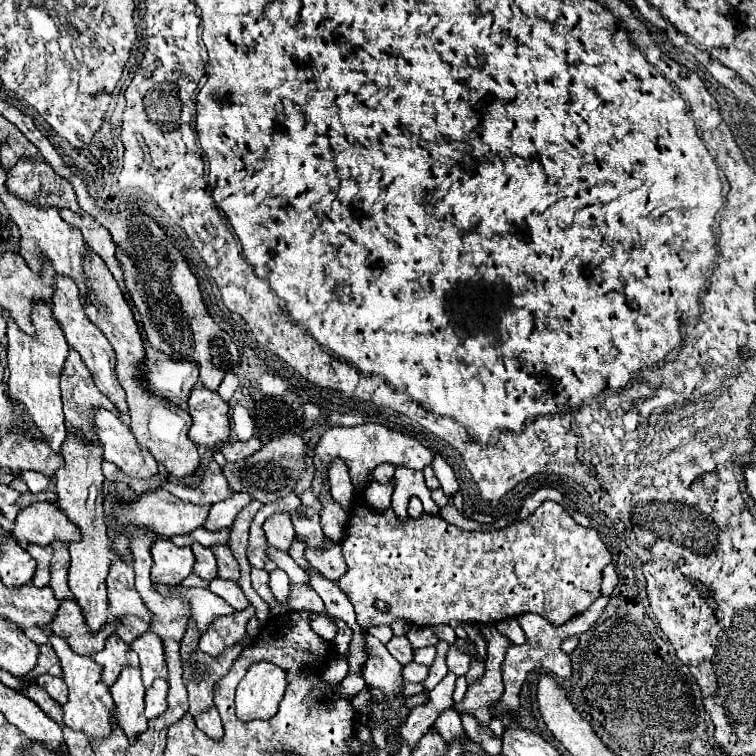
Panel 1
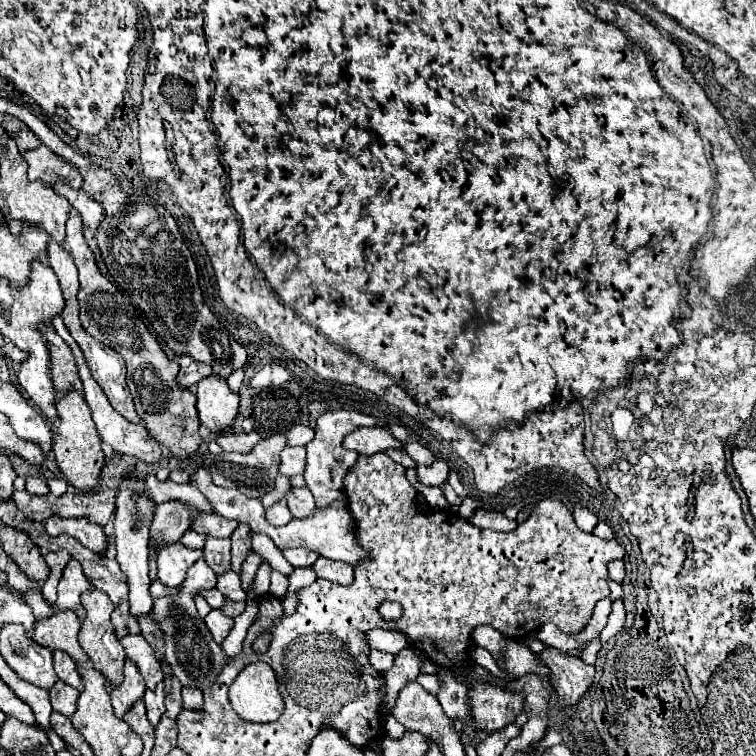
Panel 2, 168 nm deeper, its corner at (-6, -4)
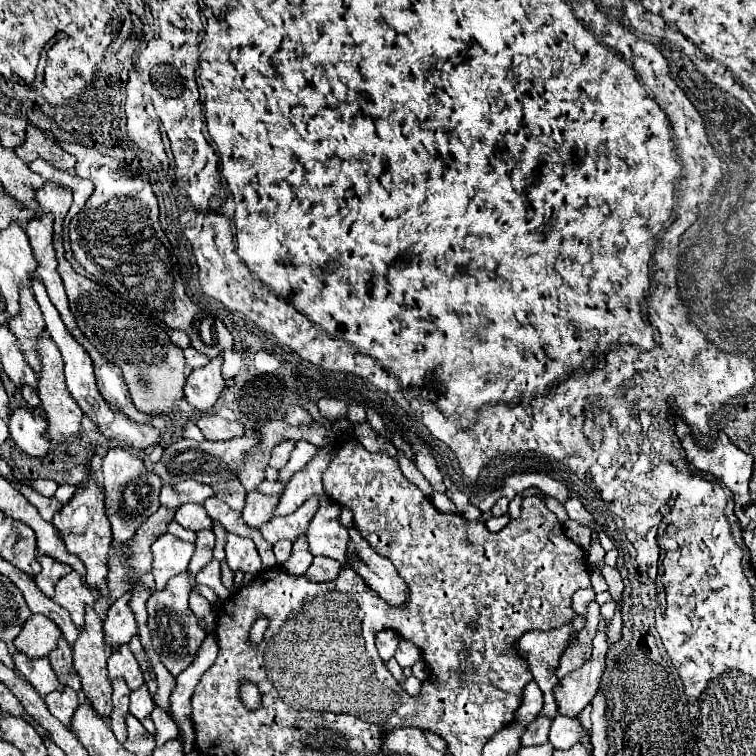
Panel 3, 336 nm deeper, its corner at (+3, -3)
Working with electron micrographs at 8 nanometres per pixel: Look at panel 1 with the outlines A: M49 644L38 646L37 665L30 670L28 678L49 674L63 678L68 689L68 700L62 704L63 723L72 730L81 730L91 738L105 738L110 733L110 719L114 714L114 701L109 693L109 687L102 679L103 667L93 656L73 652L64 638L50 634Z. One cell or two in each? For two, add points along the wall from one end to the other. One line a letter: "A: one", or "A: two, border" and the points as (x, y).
A: two, border (50, 644), (59, 660), (62, 675)

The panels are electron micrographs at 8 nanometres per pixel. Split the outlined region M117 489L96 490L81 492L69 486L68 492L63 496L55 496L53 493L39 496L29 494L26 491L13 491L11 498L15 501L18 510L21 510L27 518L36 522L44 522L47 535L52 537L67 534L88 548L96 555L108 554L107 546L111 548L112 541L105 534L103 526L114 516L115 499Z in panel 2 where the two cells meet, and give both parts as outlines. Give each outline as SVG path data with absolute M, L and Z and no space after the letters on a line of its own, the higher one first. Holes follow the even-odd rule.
M69 486L68 492L63 496L55 496L53 493L39 496L29 494L26 491L13 491L11 498L15 501L18 510L21 510L27 518L36 522L44 522L53 516L60 518L87 518L89 521L94 521L95 524L105 526L109 519L114 516L115 499L117 489L113 490L96 490L81 492L76 488Z
M53 516L44 520L47 535L52 537L67 534L88 548L96 555L108 554L107 546L111 548L112 541L105 534L103 526L89 521L87 518L60 518Z

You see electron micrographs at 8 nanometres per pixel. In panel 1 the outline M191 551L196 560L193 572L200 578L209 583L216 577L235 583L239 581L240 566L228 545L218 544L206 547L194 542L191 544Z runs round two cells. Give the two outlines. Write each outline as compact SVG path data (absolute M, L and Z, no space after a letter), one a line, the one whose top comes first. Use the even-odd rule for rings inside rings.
M198 542L191 544L191 551L193 551L196 560L195 565L193 565L193 572L211 583L218 577L218 565L215 554L213 554L210 547L202 546Z
M218 544L212 545L210 548L217 559L218 578L235 583L238 582L241 576L241 570L239 570L240 566L230 547L228 545Z

